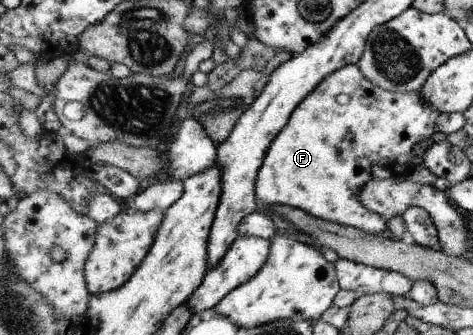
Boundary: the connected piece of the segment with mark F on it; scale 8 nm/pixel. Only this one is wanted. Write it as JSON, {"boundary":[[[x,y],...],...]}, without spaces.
{"boundary":[[[356,64],[346,65],[334,73],[330,73],[328,77],[320,81],[318,87],[314,88],[314,91],[294,109],[294,113],[290,117],[286,127],[282,129],[276,135],[274,141],[272,141],[270,147],[266,151],[262,166],[256,175],[255,185],[254,185],[254,197],[256,197],[256,203],[261,207],[282,207],[284,205],[288,207],[294,207],[294,209],[300,209],[313,217],[322,219],[324,221],[335,222],[341,225],[347,225],[356,227],[356,229],[361,229],[368,234],[381,235],[386,234],[387,221],[383,219],[382,216],[375,214],[364,207],[359,201],[360,189],[368,183],[368,181],[380,181],[388,178],[395,180],[404,179],[415,167],[412,163],[412,157],[416,154],[412,154],[413,147],[422,141],[430,139],[430,137],[438,132],[438,127],[436,127],[436,121],[440,117],[440,111],[436,111],[424,97],[422,97],[421,91],[412,92],[392,92],[378,87],[368,80],[366,76],[360,72],[360,69]]]}

